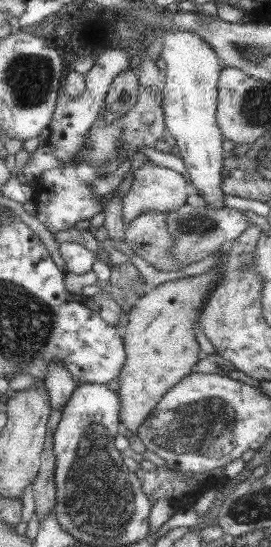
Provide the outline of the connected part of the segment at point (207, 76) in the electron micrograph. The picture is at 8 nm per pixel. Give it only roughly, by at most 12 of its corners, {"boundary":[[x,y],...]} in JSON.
{"boundary":[[163,31],[162,108],[191,182],[223,208],[216,121],[223,64],[190,31]]}

